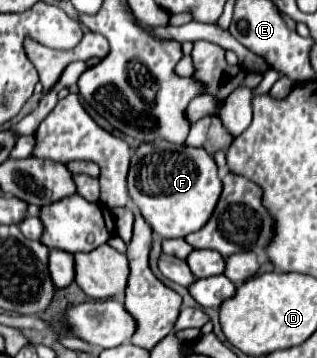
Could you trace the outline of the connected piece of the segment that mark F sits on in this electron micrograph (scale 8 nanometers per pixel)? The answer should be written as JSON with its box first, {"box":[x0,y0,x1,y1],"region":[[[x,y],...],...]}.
{"box":[127,142,221,238],"region":[[[147,142],[135,148],[127,188],[145,222],[161,238],[185,238],[203,228],[221,196],[221,180],[213,156],[201,148],[173,142]]]}

